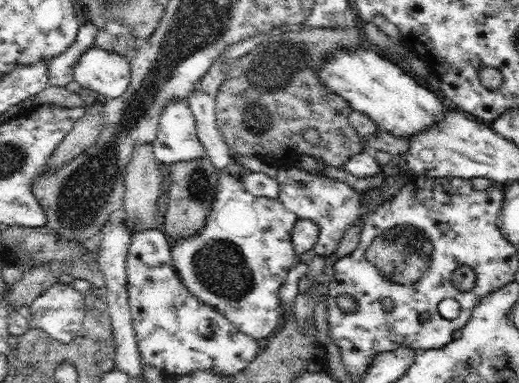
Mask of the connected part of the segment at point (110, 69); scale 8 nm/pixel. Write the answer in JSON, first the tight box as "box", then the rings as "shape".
{"box":[73,45,131,98],"shape":[[[95,45],[80,53],[77,65],[73,69],[73,79],[80,83],[81,87],[92,89],[104,98],[121,97],[125,93],[125,89],[129,87],[130,75],[131,70],[128,58]]]}

